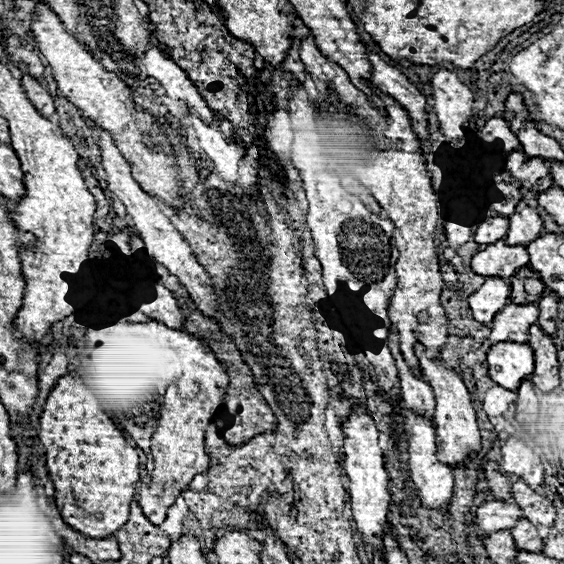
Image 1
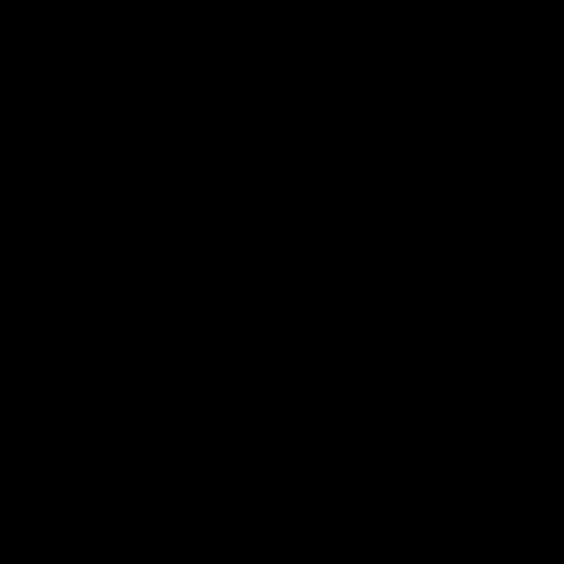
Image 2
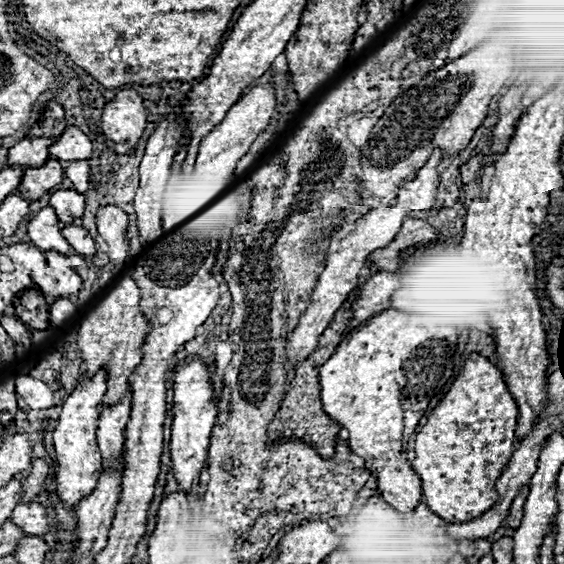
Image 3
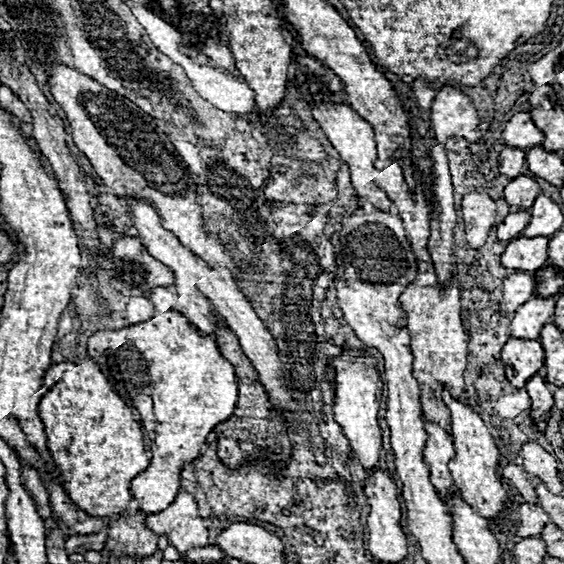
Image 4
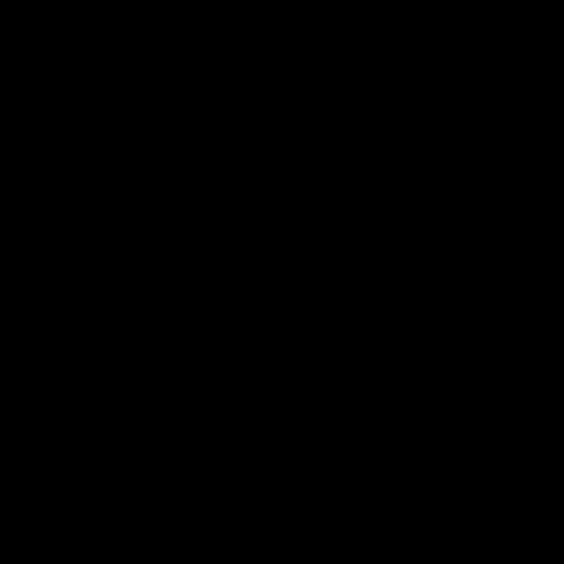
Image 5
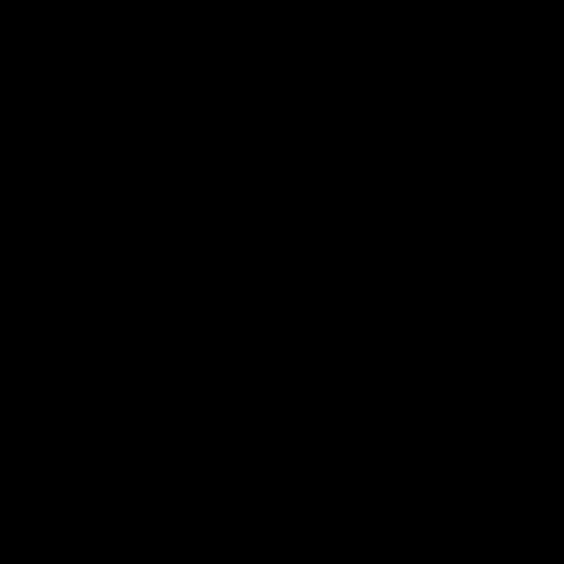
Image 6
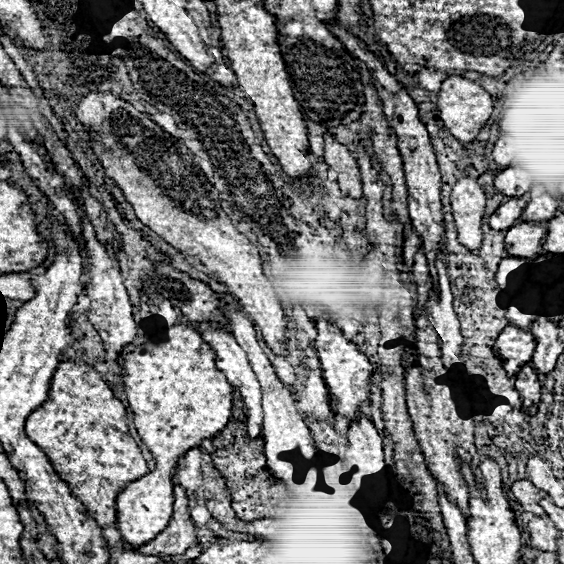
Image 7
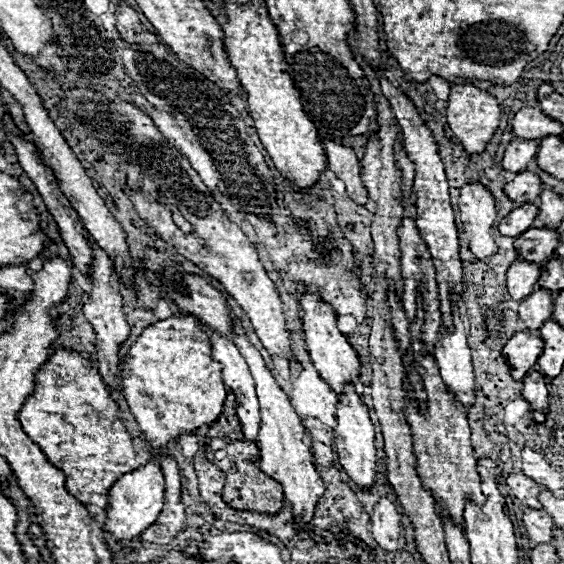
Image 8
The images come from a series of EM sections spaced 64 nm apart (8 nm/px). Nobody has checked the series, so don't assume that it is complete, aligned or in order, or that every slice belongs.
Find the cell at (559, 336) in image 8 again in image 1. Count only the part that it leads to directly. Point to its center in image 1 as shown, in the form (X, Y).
(545, 377)

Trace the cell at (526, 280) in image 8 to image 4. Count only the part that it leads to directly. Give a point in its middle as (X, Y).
(519, 288)

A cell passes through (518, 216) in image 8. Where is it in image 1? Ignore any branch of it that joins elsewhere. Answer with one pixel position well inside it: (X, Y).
(495, 229)

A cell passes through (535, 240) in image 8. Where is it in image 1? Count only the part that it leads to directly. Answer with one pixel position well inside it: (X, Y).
(498, 261)

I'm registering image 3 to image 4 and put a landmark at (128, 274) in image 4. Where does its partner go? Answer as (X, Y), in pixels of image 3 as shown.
(410, 262)

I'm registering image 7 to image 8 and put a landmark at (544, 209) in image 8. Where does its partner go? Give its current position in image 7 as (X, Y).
(537, 201)

